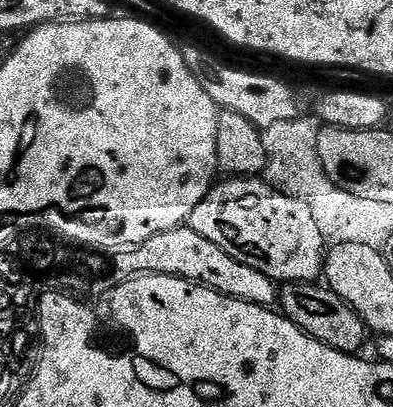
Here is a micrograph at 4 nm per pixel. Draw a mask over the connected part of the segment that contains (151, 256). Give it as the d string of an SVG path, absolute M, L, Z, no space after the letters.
M187 225L167 229L167 233L155 233L155 237L147 237L147 241L137 247L118 250L116 255L117 267L125 277L136 274L179 277L260 307L272 308L279 299L279 284L267 277L267 273L259 273L259 269L235 261L231 253L223 253L219 245L207 241L207 237L199 237L199 233Z

